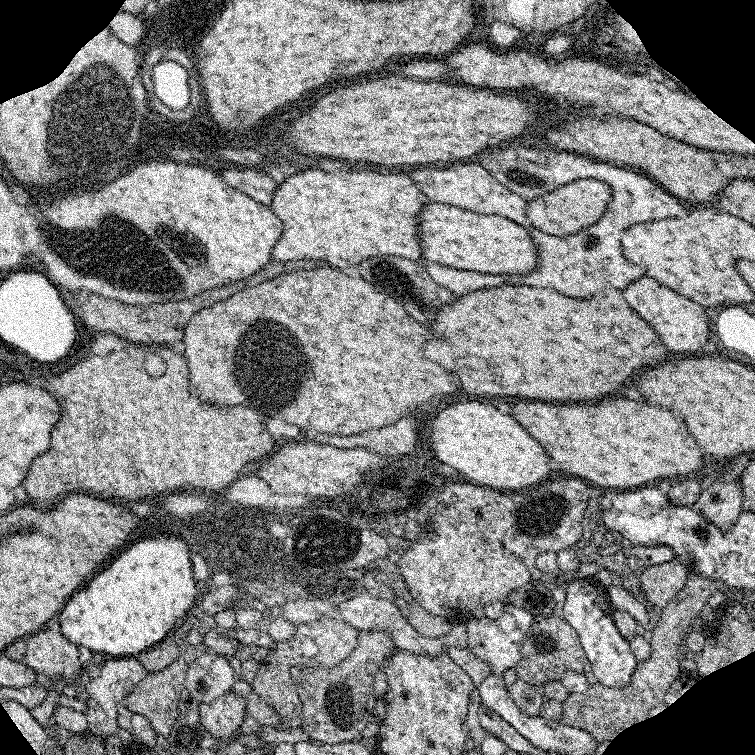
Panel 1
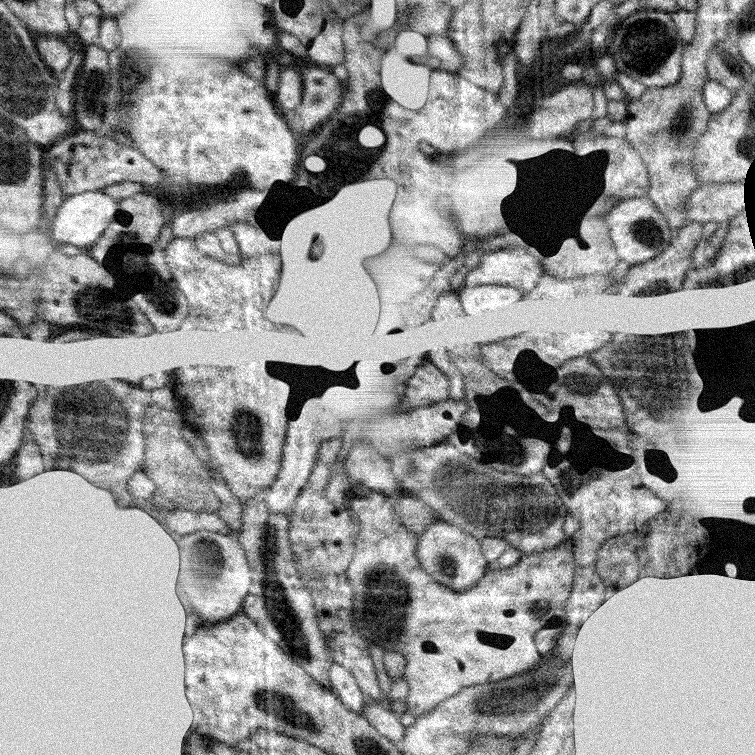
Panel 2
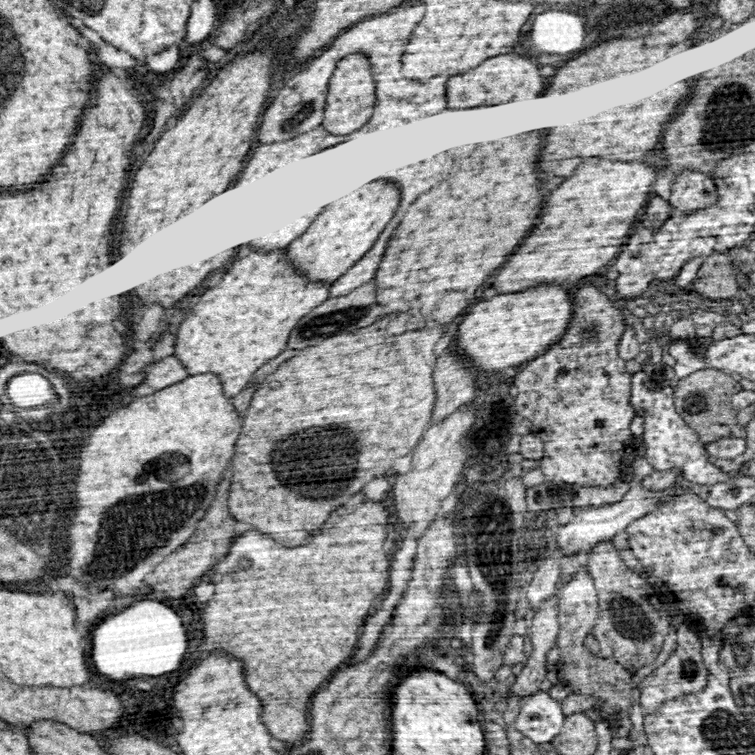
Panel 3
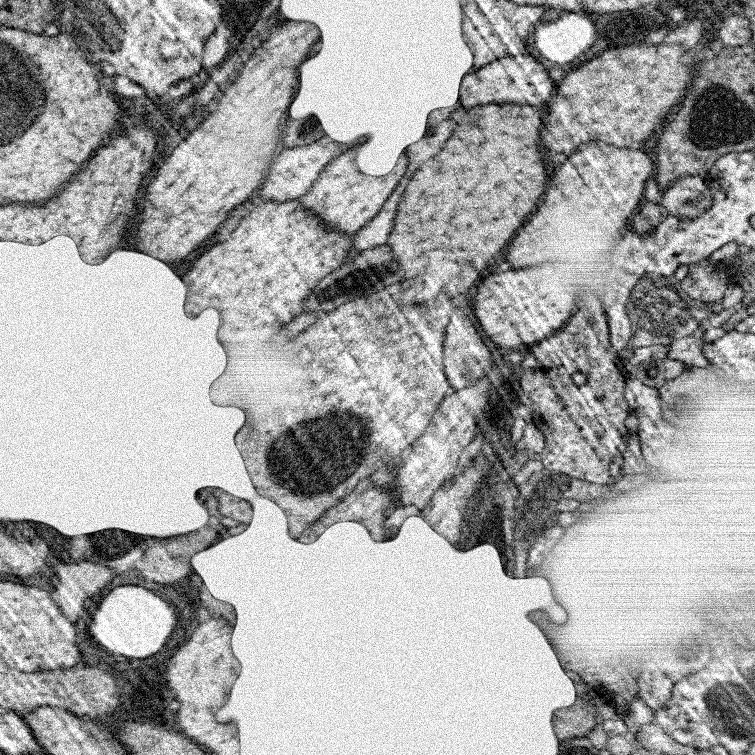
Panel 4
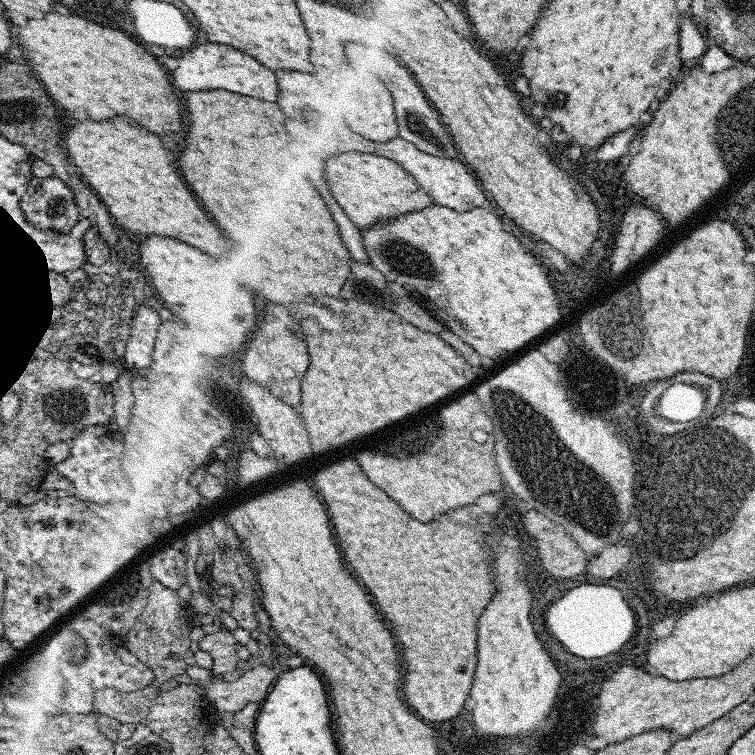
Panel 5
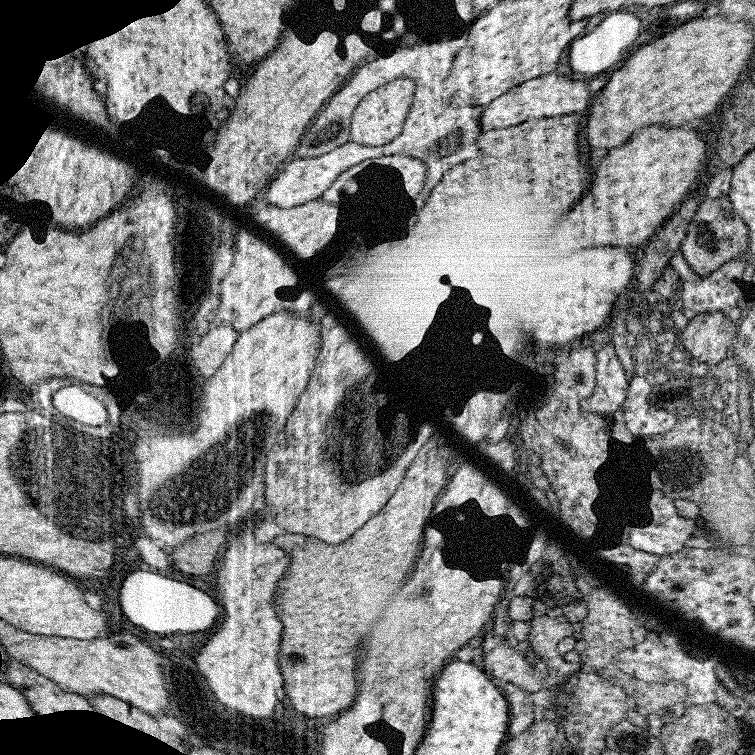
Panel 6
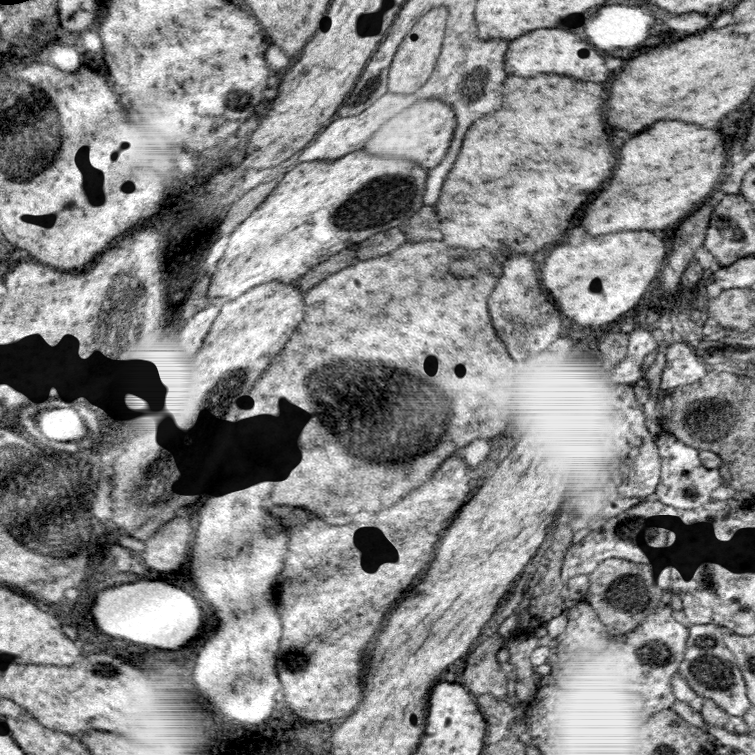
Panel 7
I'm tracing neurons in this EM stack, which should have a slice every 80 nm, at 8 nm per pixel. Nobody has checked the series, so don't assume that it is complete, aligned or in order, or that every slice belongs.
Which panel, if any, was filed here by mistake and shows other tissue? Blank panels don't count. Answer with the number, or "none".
2

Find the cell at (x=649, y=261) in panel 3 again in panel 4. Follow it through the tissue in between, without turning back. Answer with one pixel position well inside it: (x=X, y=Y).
(x=739, y=190)

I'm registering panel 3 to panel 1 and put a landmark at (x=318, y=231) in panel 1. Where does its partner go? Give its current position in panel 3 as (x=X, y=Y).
(x=229, y=359)

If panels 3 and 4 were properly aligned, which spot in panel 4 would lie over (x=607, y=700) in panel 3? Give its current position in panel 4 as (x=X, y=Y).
(x=602, y=674)

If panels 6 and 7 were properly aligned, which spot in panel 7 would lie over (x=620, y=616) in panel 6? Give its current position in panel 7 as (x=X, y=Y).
(x=590, y=626)

